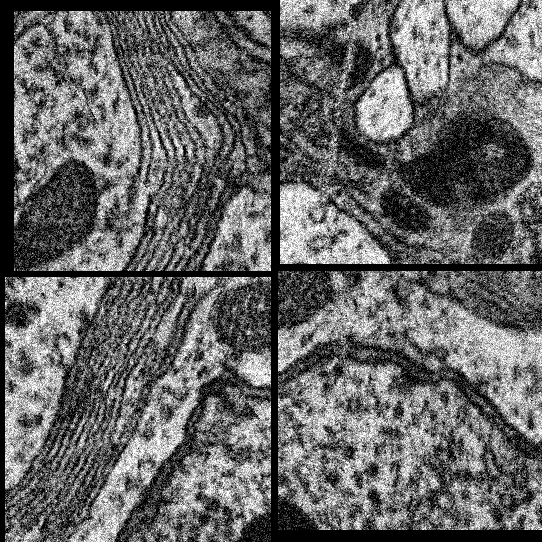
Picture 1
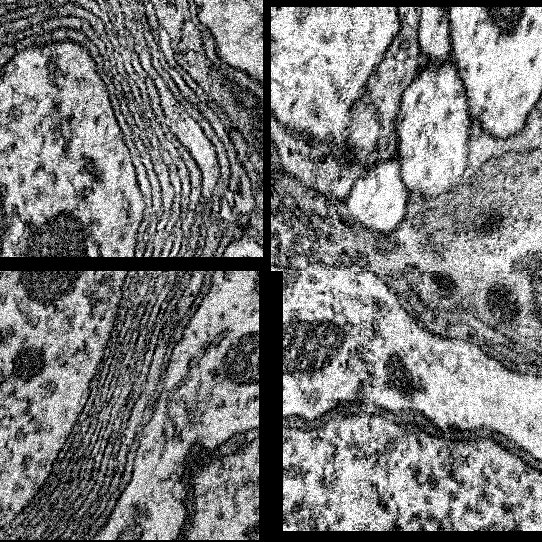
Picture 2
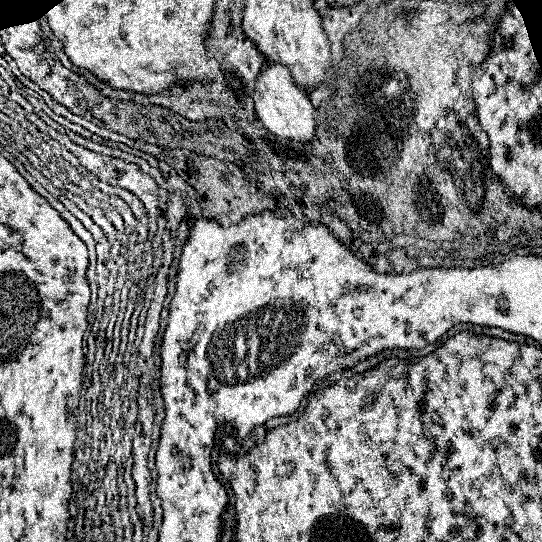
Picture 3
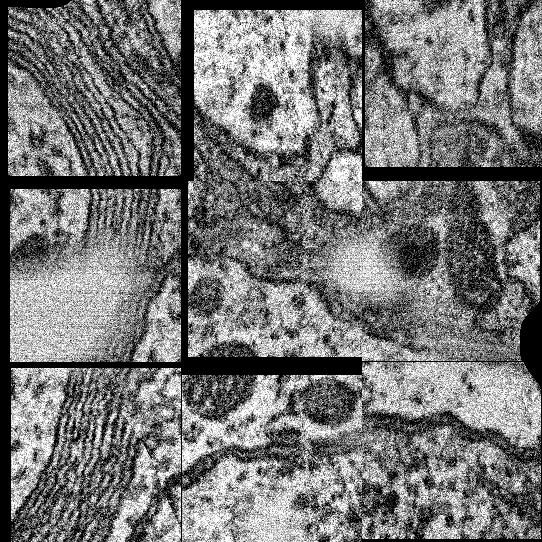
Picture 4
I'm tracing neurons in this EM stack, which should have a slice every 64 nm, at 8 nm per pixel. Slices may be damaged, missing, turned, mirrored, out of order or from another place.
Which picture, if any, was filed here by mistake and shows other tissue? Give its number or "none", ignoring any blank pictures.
none

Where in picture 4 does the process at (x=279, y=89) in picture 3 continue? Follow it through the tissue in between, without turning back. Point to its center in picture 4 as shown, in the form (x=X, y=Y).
(x=344, y=182)

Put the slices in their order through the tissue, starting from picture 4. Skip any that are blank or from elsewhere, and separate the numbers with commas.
4, 2, 3, 1

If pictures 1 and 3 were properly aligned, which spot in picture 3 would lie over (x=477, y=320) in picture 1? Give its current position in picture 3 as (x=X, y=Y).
(x=458, y=278)

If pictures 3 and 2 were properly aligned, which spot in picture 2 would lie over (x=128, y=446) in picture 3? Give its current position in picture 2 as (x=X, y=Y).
(x=126, y=411)

